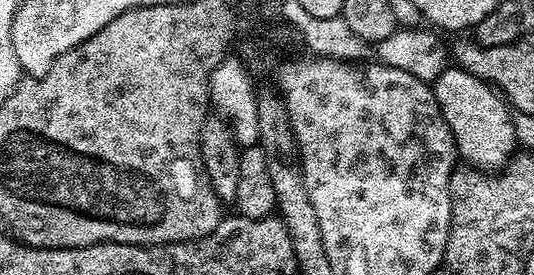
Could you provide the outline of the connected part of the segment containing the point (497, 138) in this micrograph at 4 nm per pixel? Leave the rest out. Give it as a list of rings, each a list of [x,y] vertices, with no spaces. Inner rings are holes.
[[[448,66],[433,87],[441,114],[455,139],[456,153],[473,168],[502,169],[517,148],[513,112],[506,99],[487,81],[458,66]]]

